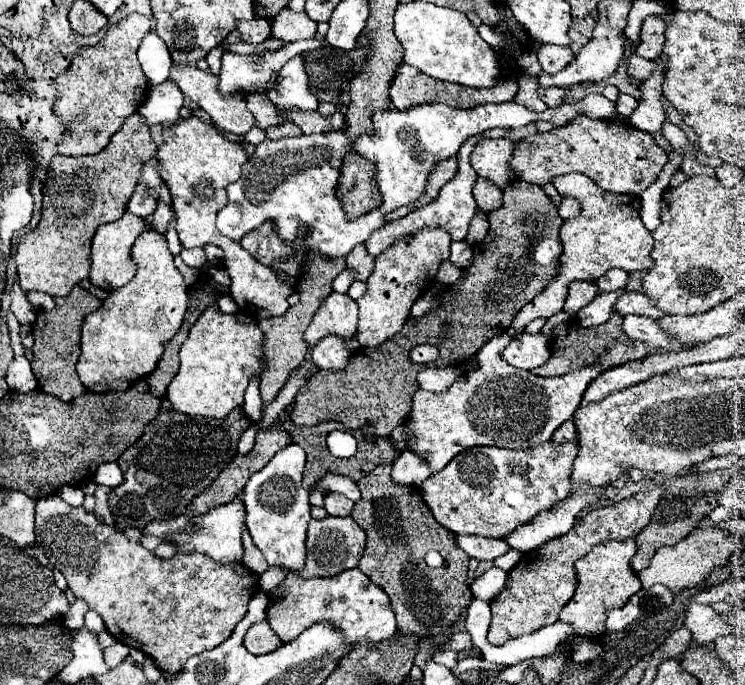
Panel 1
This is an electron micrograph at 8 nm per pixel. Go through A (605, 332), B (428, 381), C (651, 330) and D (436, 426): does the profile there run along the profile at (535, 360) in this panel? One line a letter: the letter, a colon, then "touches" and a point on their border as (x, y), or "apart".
A: touches (546, 360)
B: apart
C: apart
D: touches (508, 362)

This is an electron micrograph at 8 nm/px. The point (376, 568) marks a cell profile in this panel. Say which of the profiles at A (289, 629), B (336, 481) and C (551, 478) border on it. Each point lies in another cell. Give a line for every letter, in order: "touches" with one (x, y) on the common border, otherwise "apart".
A: touches (384, 591)
B: touches (360, 492)
C: touches (432, 514)

